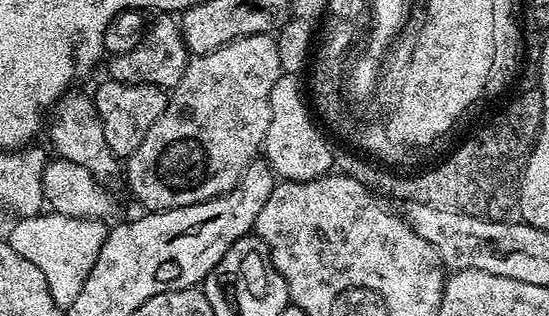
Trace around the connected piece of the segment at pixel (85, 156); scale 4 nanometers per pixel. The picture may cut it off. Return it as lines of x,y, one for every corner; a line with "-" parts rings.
68,91
59,97
55,107
50,109
49,123
45,128
45,136
51,139
55,147
54,155
60,160
77,162
77,166
85,166
97,184
111,186
115,179
121,176
120,157
109,150
109,142
105,142
105,130
101,126
101,118
95,109
95,101
83,92

